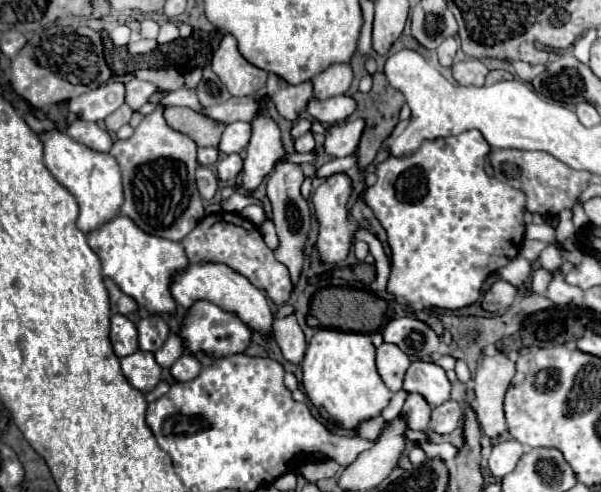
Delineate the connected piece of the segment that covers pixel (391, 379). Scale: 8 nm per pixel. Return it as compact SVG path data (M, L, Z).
M383 342L377 348L377 370L391 392L401 390L403 376L405 376L409 364L411 364L409 356L397 344Z

